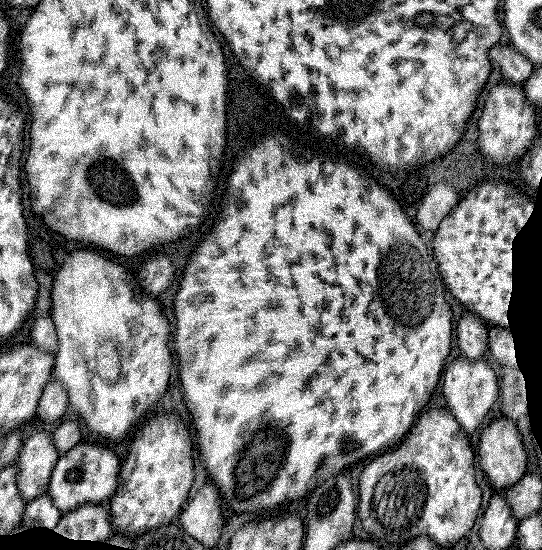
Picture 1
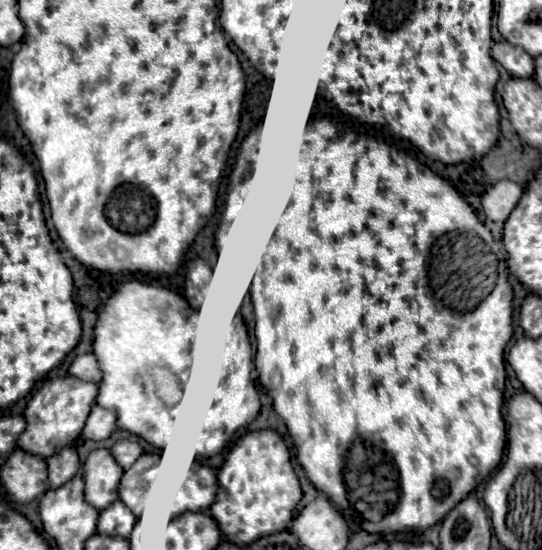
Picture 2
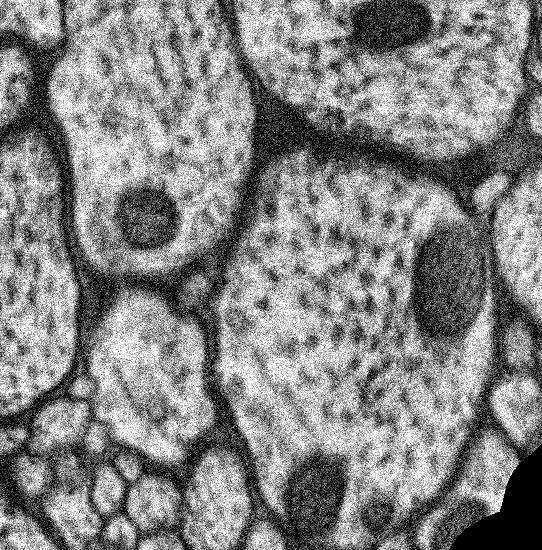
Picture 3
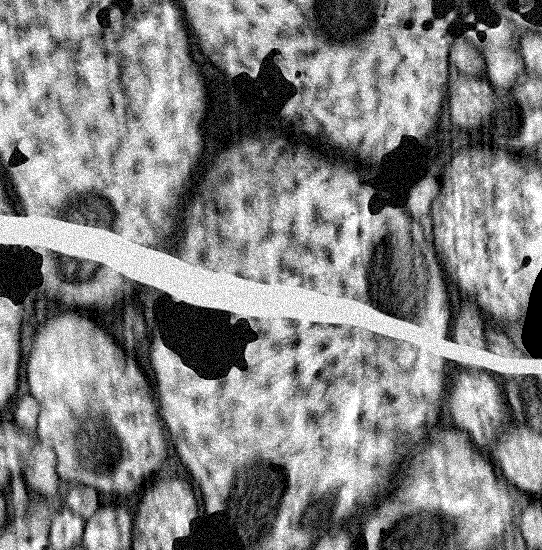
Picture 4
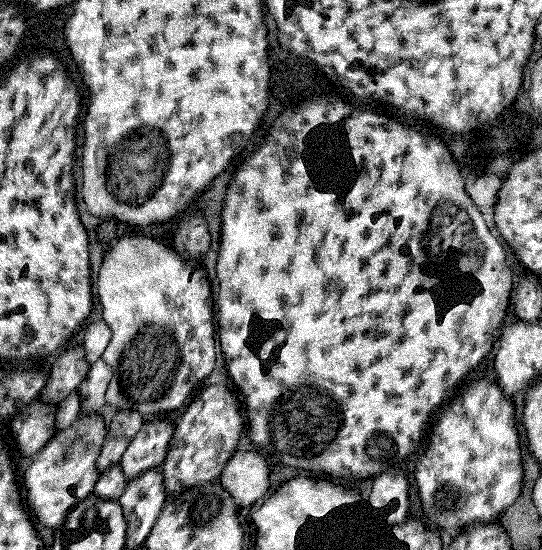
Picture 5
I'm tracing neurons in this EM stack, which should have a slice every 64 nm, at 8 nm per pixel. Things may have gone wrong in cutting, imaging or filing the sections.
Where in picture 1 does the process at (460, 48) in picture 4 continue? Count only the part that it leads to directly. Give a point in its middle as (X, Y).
(514, 66)

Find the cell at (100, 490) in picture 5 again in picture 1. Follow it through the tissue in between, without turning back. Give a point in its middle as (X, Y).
(40, 514)

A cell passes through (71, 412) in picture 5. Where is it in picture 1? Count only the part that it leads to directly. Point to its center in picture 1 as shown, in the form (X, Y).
(3, 452)

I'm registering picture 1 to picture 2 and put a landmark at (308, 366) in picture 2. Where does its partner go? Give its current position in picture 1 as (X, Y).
(229, 347)

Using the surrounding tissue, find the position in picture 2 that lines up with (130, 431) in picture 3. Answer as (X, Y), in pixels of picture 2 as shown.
(136, 417)

